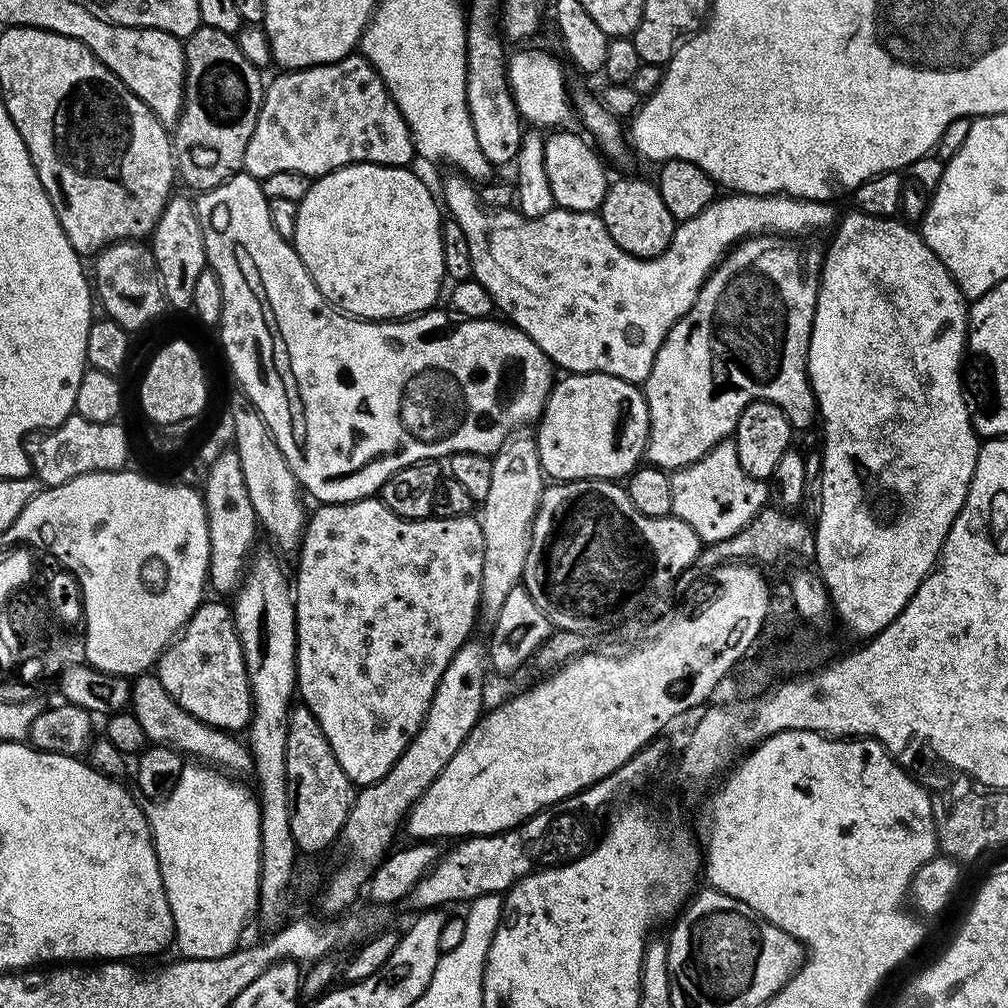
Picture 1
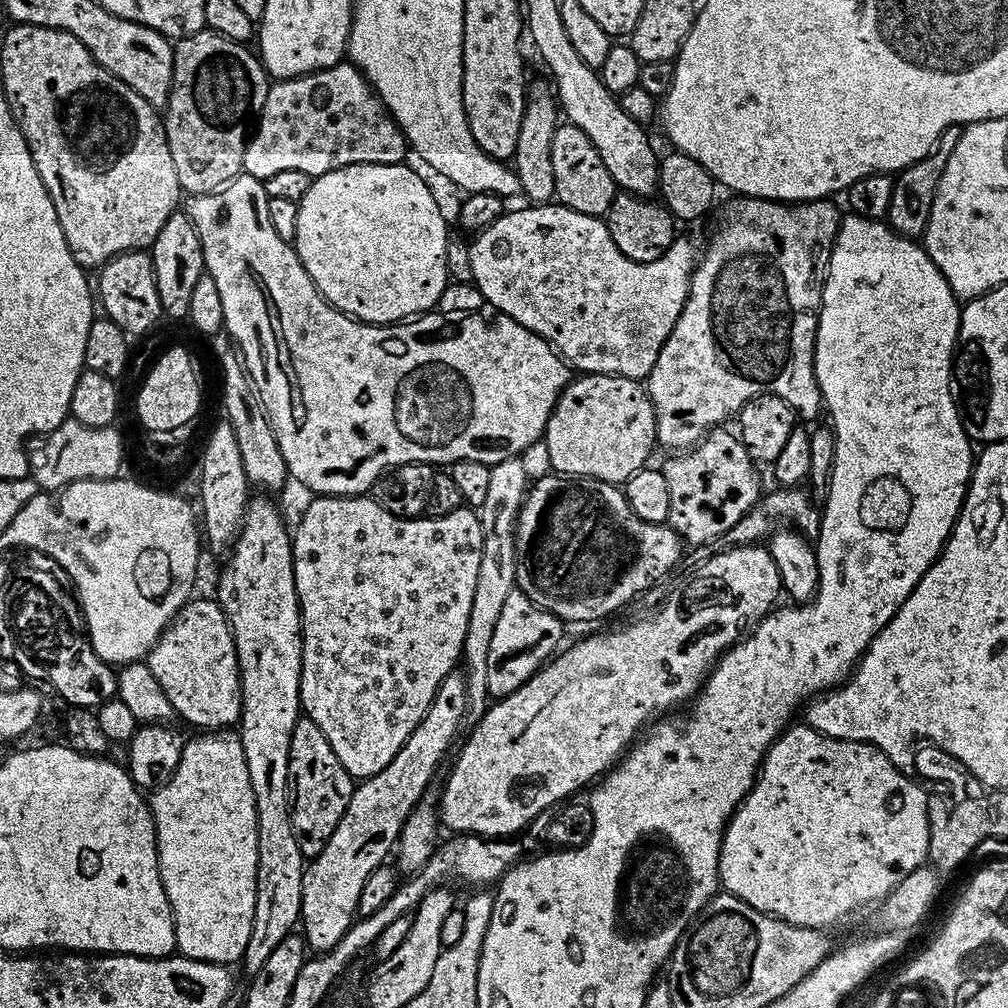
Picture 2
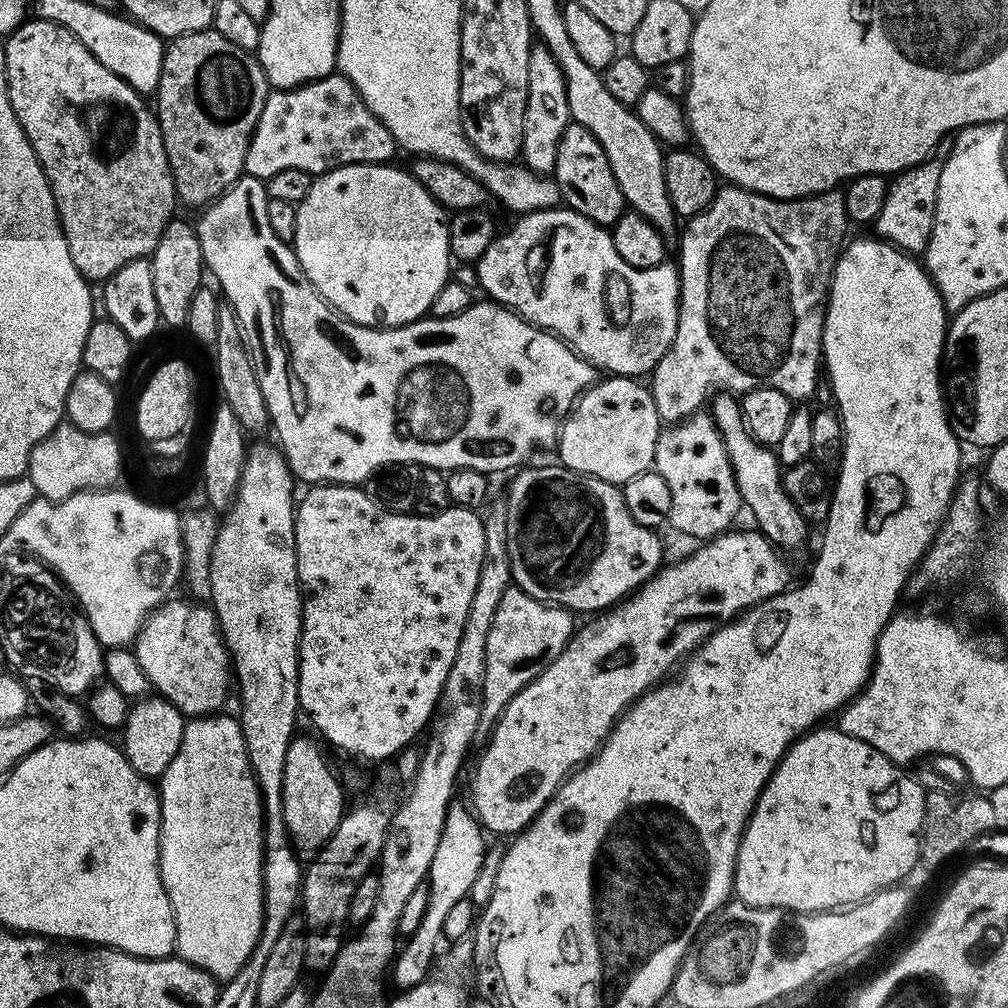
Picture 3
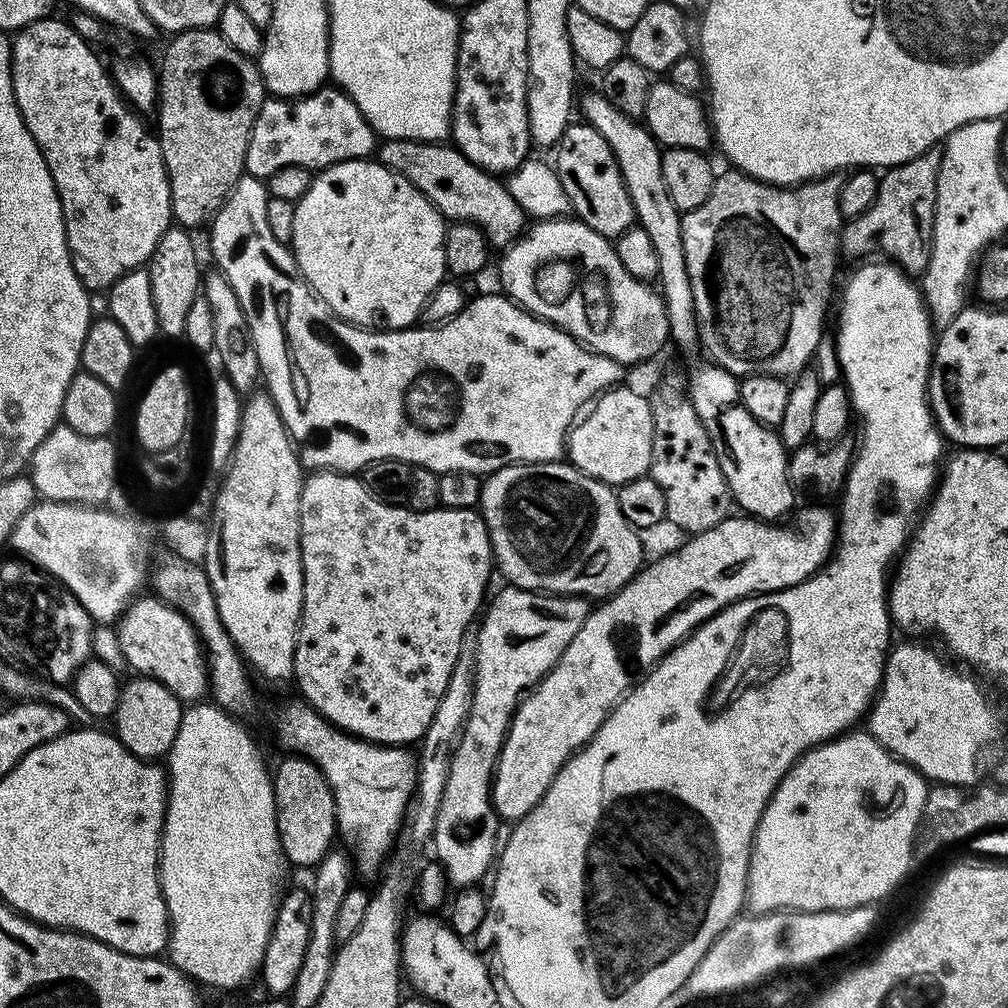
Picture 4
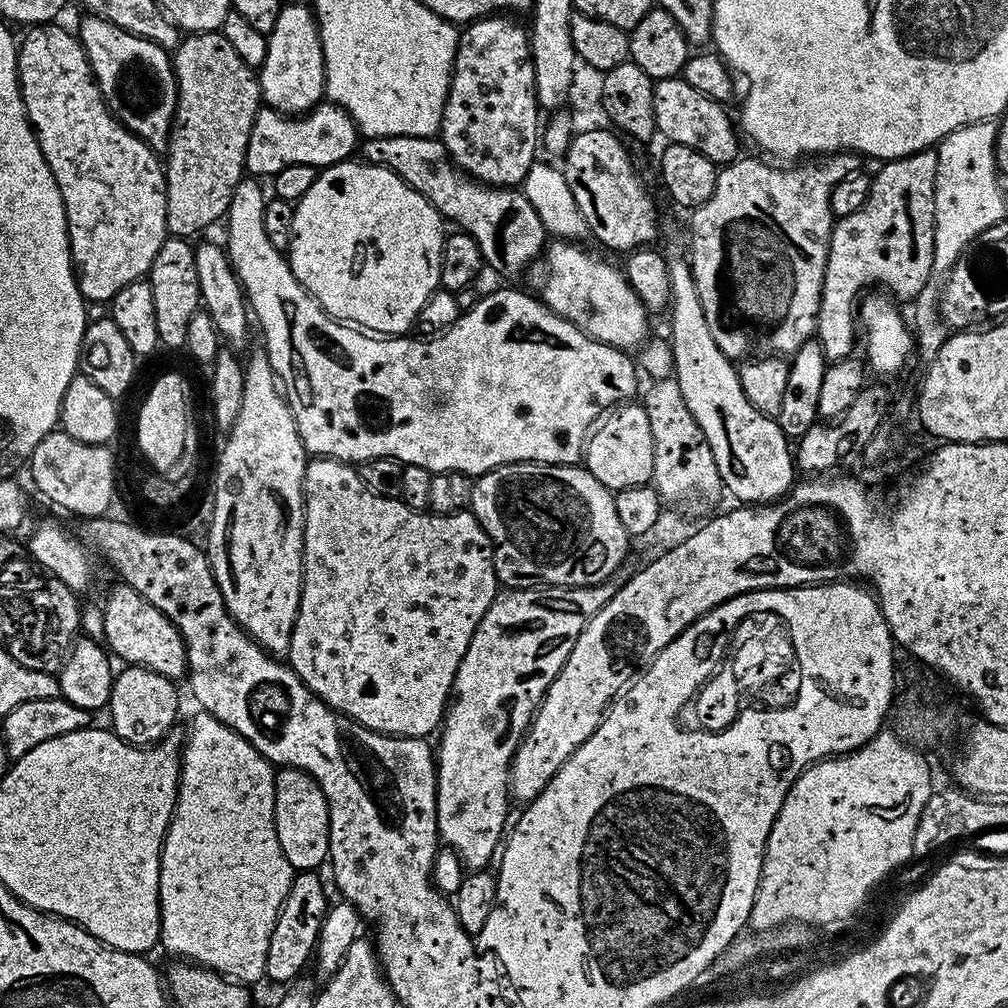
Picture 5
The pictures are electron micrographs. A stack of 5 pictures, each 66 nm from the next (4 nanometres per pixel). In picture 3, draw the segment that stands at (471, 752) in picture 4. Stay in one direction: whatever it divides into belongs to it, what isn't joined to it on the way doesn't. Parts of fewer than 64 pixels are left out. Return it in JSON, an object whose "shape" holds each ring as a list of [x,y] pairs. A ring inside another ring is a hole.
{"shape":[[[511,586],[498,602],[498,614],[494,614],[494,626],[490,626],[490,638],[486,638],[486,678],[484,679],[484,706],[481,729],[491,729],[500,719],[504,708],[535,676],[544,673],[574,635],[573,613],[554,604],[544,604]],[[453,802],[448,806],[446,822],[442,826],[442,834],[438,842],[438,850],[434,850],[434,862],[430,866],[426,883],[428,886],[428,905],[422,917],[422,926],[412,936],[403,941],[402,947],[394,957],[390,969],[390,980],[397,984],[397,989],[413,988],[429,979],[428,967],[436,956],[436,943],[441,943],[442,933],[446,926],[446,918],[450,909],[457,902],[462,902],[469,895],[468,891],[476,884],[480,871],[484,868],[484,836],[485,829],[476,819],[467,803]]]}

